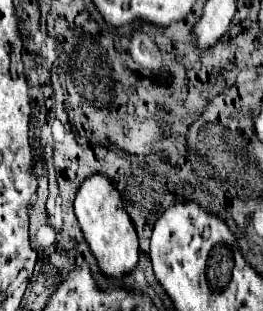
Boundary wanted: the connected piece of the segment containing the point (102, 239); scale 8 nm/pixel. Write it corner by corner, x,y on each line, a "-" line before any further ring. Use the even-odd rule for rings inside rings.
94,173
80,183
76,199
74,199
74,209
76,209
76,217
80,221
82,233
84,233
86,241
100,265
100,271
104,275
118,279
136,267
136,263
138,263
136,229
134,229
134,223
122,203
120,191
106,175

